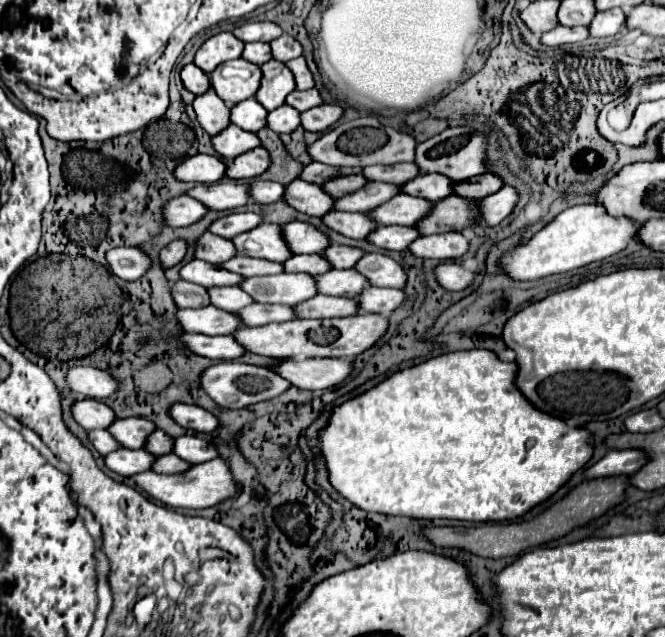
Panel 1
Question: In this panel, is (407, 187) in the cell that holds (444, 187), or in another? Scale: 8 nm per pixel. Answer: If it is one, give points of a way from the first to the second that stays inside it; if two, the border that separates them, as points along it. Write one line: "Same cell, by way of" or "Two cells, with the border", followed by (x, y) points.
Same cell, by way of (430, 179)

